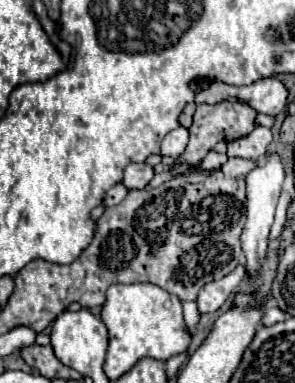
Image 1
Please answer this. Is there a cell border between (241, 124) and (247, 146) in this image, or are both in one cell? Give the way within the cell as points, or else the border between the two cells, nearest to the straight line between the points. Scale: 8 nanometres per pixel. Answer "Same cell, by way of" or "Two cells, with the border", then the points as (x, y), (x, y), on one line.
Two cells, with the border (227, 142), (234, 142), (236, 139), (241, 139), (242, 137), (250, 136), (254, 132), (254, 129), (257, 129), (261, 126)

